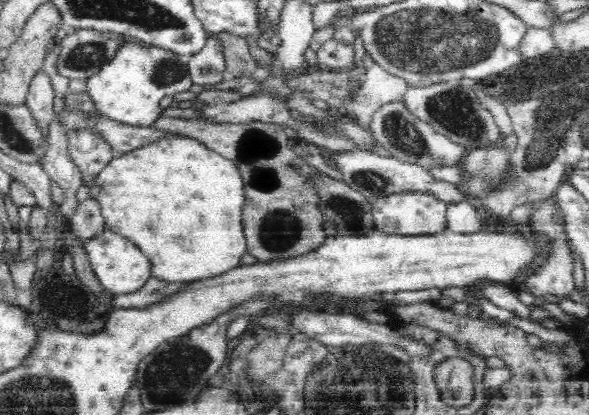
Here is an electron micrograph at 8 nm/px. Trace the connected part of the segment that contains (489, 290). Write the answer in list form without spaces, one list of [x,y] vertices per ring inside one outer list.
[[[493,282],[493,284],[477,283],[473,286],[479,289],[477,296],[487,298],[487,300],[490,300],[497,307],[514,313],[522,320],[531,320],[529,306],[523,304],[519,300],[519,296],[513,294],[511,288],[501,286],[497,282]]]

